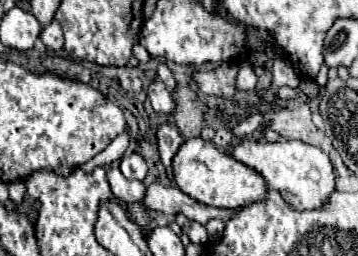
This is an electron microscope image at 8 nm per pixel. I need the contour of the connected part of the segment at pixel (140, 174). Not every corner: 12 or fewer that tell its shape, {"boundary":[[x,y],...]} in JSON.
{"boundary":[[137,153],[121,159],[121,173],[127,179],[143,181],[145,159]]}

